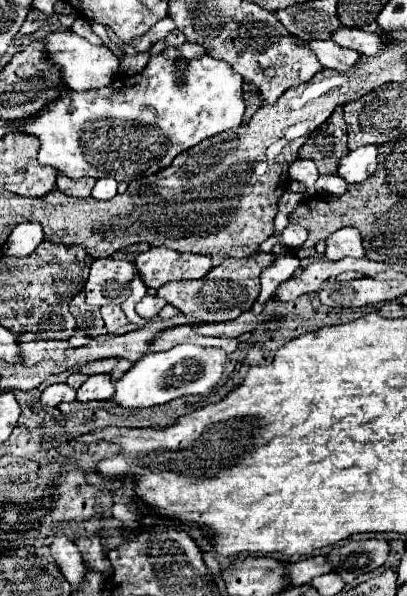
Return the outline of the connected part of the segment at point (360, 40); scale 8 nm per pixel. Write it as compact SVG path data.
M337 28L331 36L333 42L337 42L339 46L343 48L351 48L359 54L377 54L381 50L387 48L387 40L381 38L377 32L371 32L371 30L359 30L359 28Z

